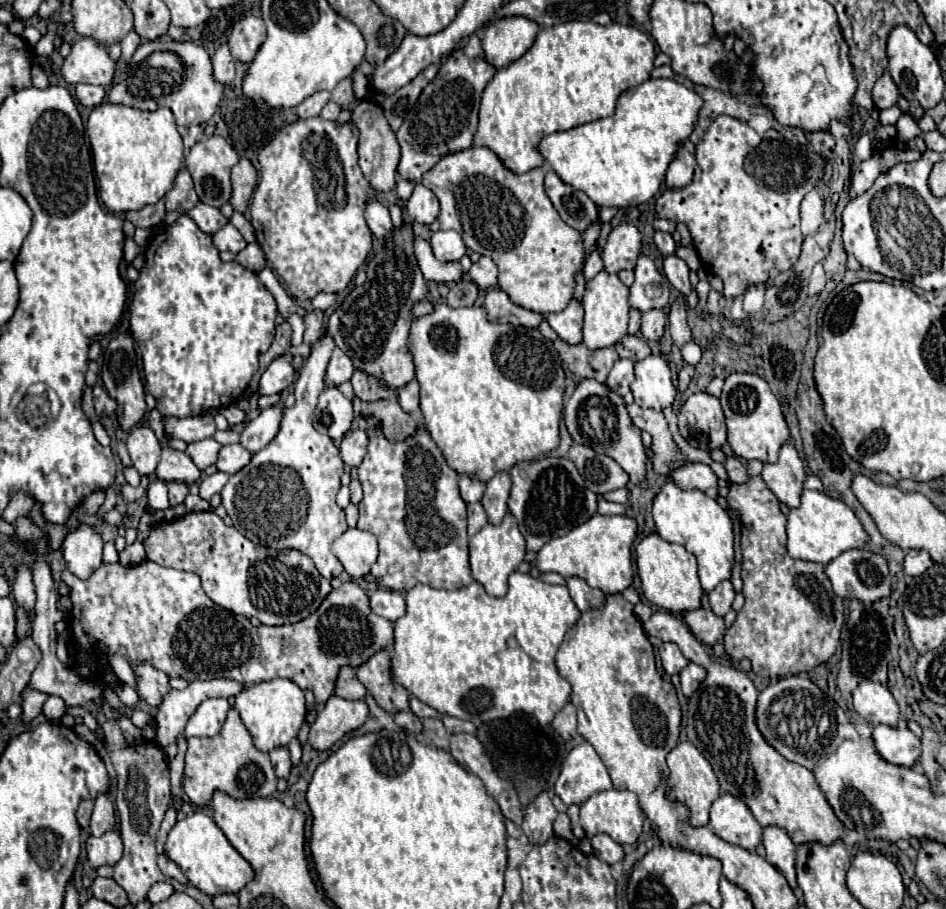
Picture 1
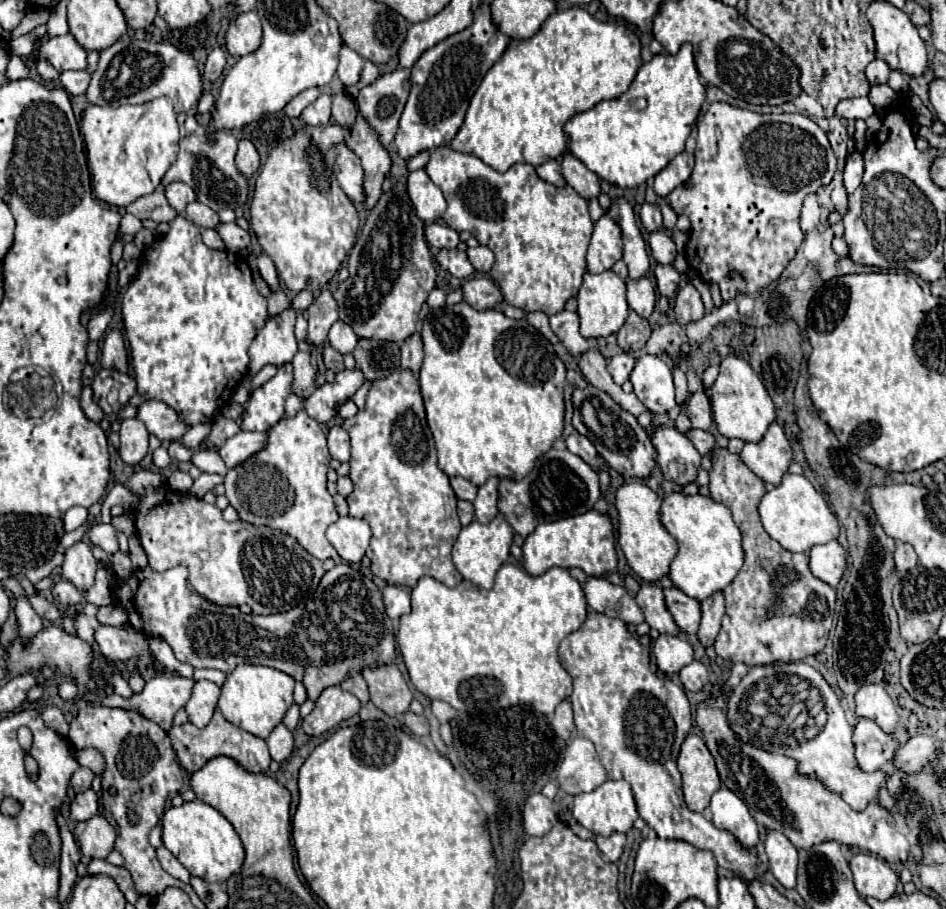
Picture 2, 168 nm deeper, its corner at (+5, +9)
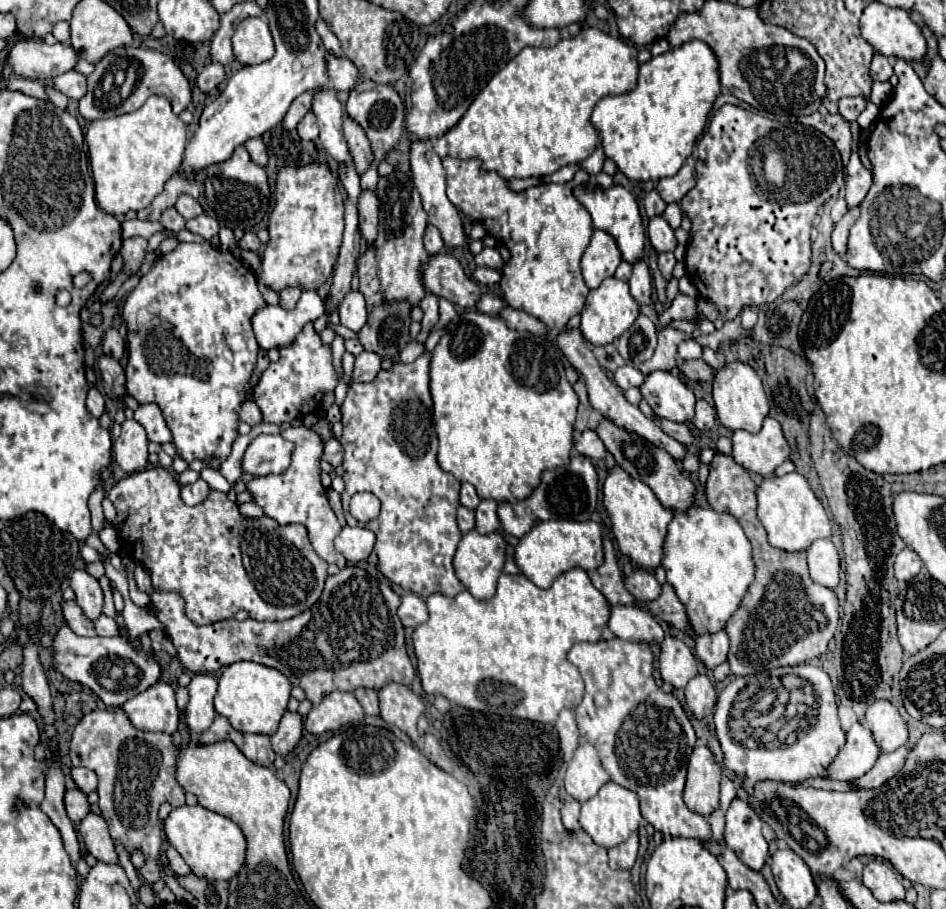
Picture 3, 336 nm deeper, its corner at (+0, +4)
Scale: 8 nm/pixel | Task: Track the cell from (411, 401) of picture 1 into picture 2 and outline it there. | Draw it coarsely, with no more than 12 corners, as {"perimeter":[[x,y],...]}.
{"perimeter":[[420,330],[400,344],[402,368],[418,372],[422,364]]}

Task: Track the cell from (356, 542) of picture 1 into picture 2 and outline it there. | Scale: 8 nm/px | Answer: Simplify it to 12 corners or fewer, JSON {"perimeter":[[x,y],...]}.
{"perimeter":[[344,516],[326,532],[342,560],[360,562],[370,544],[366,520]]}

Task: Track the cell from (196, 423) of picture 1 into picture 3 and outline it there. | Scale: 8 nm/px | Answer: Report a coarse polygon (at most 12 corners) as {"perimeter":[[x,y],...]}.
{"perimeter":[[155,403],[139,405],[135,419],[147,439],[169,443],[171,431]]}

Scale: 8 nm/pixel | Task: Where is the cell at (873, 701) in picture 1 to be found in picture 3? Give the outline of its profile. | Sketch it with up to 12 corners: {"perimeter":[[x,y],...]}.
{"perimeter":[[885,699],[867,707],[865,723],[883,753],[907,743],[907,723]]}

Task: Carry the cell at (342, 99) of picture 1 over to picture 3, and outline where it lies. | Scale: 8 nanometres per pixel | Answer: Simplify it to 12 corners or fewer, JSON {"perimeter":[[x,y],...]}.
{"perimeter":[[347,113],[343,133],[357,173],[371,163],[363,127]]}

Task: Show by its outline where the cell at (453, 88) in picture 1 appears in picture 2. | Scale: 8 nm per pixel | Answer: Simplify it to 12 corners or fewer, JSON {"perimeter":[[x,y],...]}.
{"perimeter":[[478,6],[410,70],[400,158],[456,136],[512,38]]}

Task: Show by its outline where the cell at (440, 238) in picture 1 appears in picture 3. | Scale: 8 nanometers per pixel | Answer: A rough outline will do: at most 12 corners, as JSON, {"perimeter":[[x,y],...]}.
{"perimeter":[[433,225],[425,231],[425,249],[431,255],[441,253],[441,233]]}

